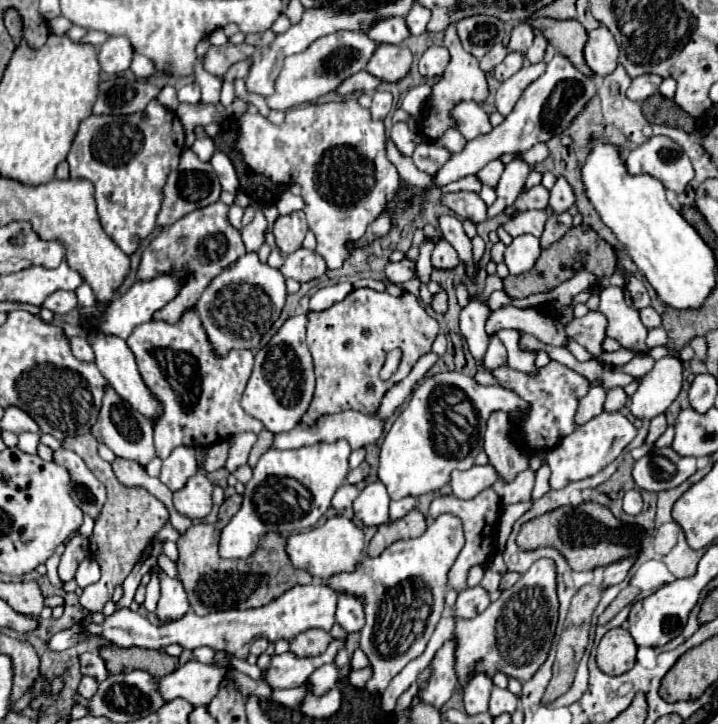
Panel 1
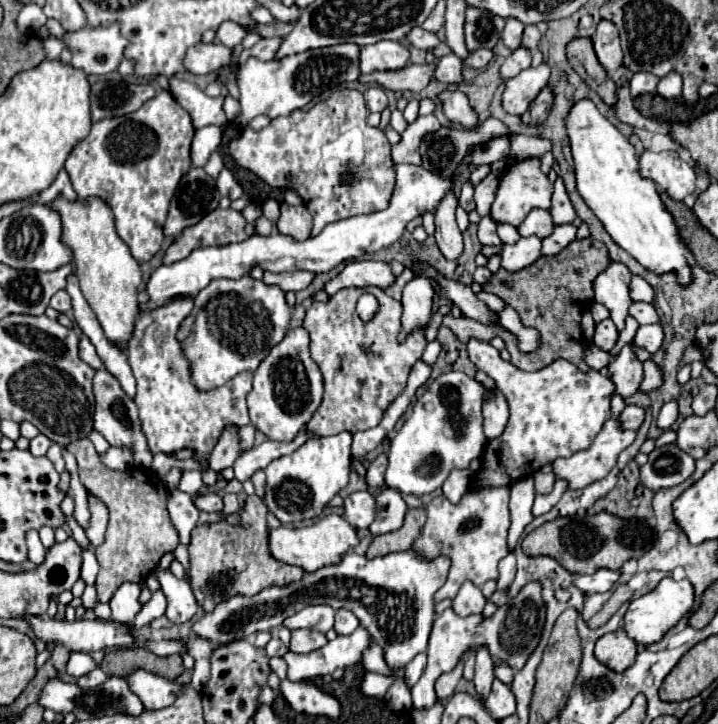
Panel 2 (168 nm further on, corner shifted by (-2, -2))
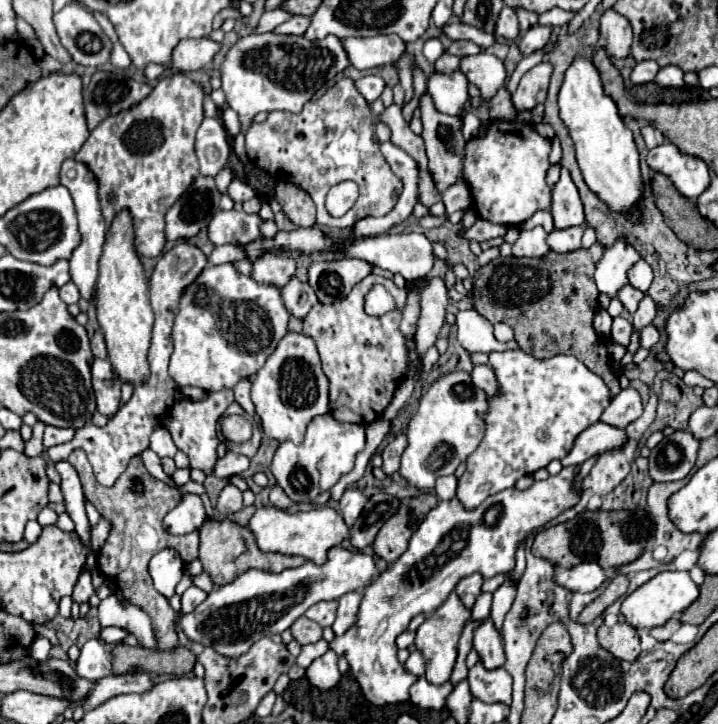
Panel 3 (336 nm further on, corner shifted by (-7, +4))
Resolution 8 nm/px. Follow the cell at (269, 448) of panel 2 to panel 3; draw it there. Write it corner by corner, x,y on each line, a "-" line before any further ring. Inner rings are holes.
226,451
224,457
220,457
212,469
212,475
218,479
228,479
232,475
244,473
246,465
250,465
250,459
246,459
244,455
238,455
234,451

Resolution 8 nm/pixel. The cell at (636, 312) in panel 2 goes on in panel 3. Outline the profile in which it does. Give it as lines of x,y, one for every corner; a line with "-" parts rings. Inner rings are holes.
624,285
624,287
616,293
616,299
622,301
622,305
624,305
630,313
636,311
636,303
638,303
642,297
644,297
644,293
642,293
642,291
636,291
632,285

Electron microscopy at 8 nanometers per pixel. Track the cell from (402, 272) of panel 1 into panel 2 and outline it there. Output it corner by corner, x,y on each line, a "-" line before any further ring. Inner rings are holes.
351,261
347,267
325,285
327,295
335,295
345,287
381,287
387,289
395,283
395,275
387,263
381,261

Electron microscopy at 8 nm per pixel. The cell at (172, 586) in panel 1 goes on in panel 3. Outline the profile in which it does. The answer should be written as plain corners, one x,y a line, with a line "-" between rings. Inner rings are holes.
192,585
192,587
186,589
186,593
182,595
182,613
194,611
206,597
208,597
206,591
202,591
202,589
198,589
198,587

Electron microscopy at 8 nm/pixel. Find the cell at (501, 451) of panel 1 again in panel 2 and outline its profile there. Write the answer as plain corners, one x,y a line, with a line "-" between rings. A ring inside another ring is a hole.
495,391
493,399
485,401
483,417
485,417
485,437
489,441
501,437
501,433
505,431
507,419
509,419
509,409
507,409
505,397
499,391

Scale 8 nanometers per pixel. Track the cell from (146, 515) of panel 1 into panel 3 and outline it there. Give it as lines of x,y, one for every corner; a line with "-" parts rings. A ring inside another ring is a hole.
76,449
70,457
68,457
68,463
76,469
76,473
80,475
80,481
82,481
82,489
84,489
84,497
88,503
92,503
98,513
110,521
110,533
108,533
108,539
106,543
102,545
102,549
98,551
98,569
100,573
114,581
122,595
126,597
126,601
130,601
132,605
138,605
144,613
148,613
152,617
152,627
154,627
154,633
156,633
156,649
158,651
168,651
168,649
174,649
178,645
178,633
176,633
176,619
178,619
178,613
170,607
168,599
164,595
160,595
154,585
152,585
152,579
148,575
148,561
152,559
154,553
166,549
166,547
174,547
182,561
184,563
190,563
194,559
198,559
198,533
190,533
190,535
170,535
162,529
162,517
174,509
180,501
182,501
182,495
168,487
166,483
154,479
144,463
142,463
142,457
136,455
126,471
116,479
116,483
112,487
102,487
100,483
96,483
96,477
92,473
92,467
88,463
88,457
84,455
84,451
-
144,527
150,531
144,535
-
148,547
156,547
154,551
148,551

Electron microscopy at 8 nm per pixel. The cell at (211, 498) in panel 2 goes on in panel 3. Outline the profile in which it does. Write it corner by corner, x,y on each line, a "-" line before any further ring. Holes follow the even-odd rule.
222,489
216,507
220,513
240,511
242,509
242,491
240,489

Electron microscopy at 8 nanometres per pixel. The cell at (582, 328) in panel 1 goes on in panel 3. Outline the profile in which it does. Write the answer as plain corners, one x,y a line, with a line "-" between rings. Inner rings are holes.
616,317
616,319
614,319
614,323
612,323
612,333
610,333
610,339
612,339
614,343
618,343
618,345
628,347
632,331
634,331
632,323
628,323
628,321
626,321
626,319
622,319
622,317

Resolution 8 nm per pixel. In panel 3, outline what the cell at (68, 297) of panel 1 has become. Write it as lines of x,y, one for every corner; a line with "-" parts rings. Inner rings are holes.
72,281
66,283
64,287
60,287
60,299
62,299
64,303
68,303
68,305
78,303
78,299
80,299
80,291
78,291
78,287
76,287

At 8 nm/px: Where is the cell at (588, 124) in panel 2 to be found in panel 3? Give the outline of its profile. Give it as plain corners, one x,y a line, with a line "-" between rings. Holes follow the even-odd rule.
574,57
564,73
564,81
558,93
560,119
570,131
578,153
578,165
588,187
604,201
612,211
628,211
632,221
640,219
638,203
642,199
642,179
638,165
638,149
632,139
632,131
622,123
616,103
604,93
598,69
588,57

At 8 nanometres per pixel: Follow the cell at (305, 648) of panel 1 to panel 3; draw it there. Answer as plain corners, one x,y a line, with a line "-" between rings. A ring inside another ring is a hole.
298,617
292,627
290,627
294,639
300,645
308,645
308,643
316,643
318,639
322,639
322,627
316,621
310,621
308,617

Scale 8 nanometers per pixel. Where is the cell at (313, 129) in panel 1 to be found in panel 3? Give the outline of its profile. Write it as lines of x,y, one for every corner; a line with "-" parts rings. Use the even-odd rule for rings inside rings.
348,77
338,79
320,99
308,101
300,113
272,111
266,121
252,123
246,131
248,157
272,177
302,187
318,207
318,225
342,229
364,217
390,213
402,193
400,177
392,173
386,159
376,151
376,143
376,117
-
346,179
360,187
360,197
344,217
334,219
328,215
324,199
334,183

